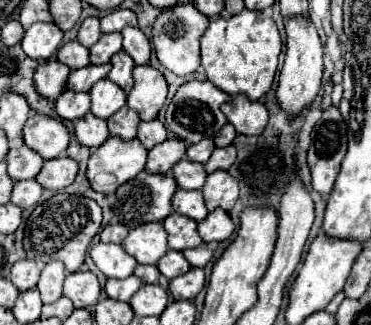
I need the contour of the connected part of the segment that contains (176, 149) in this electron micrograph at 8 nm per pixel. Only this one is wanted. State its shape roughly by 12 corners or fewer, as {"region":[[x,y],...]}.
{"region":[[165,140],[149,150],[147,170],[169,174],[185,158],[185,140]]}

